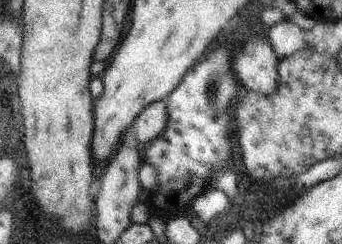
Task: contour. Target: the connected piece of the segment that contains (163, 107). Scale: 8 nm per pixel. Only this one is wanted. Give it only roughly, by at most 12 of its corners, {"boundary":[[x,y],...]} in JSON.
{"boundary":[[167,99],[148,105],[133,122],[135,139],[152,142],[167,122]]}

